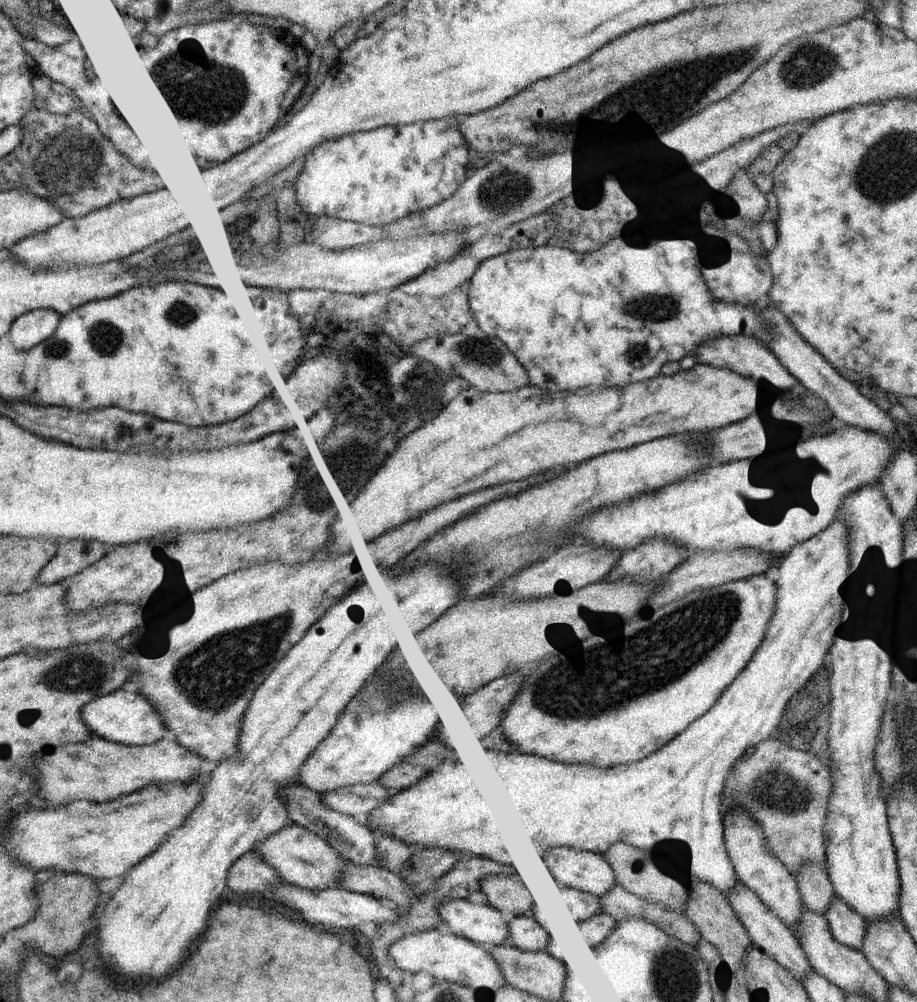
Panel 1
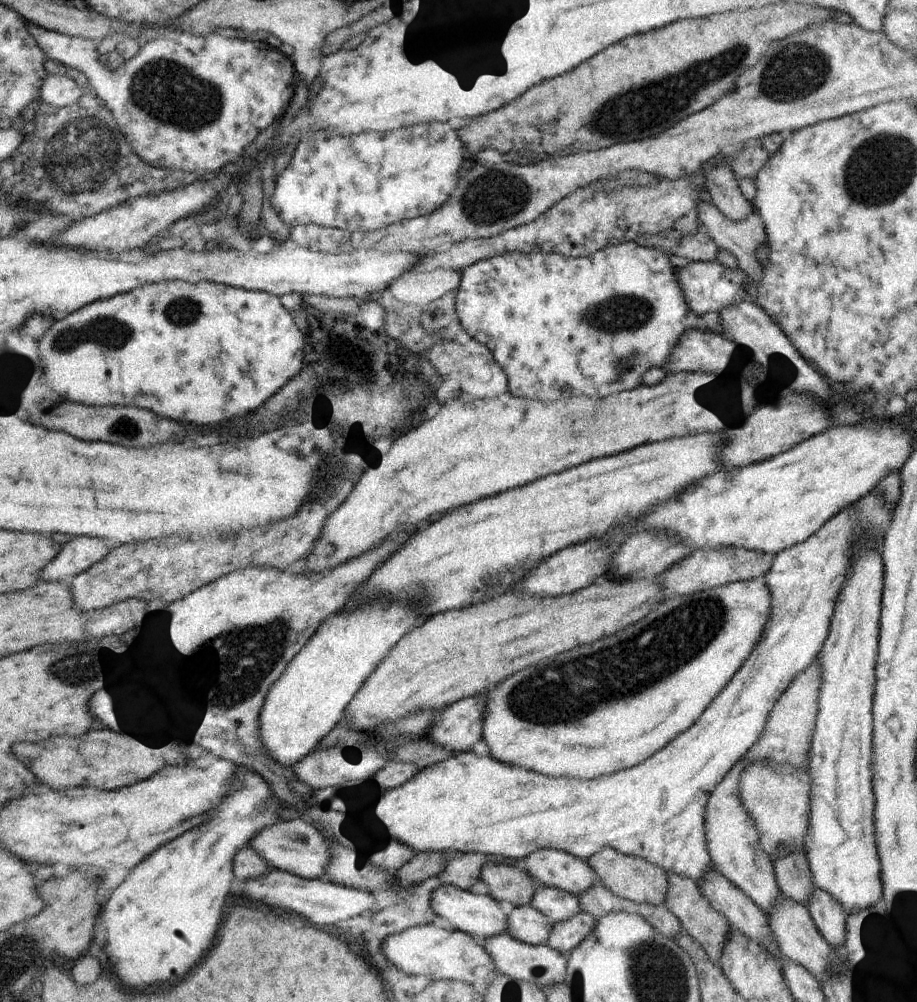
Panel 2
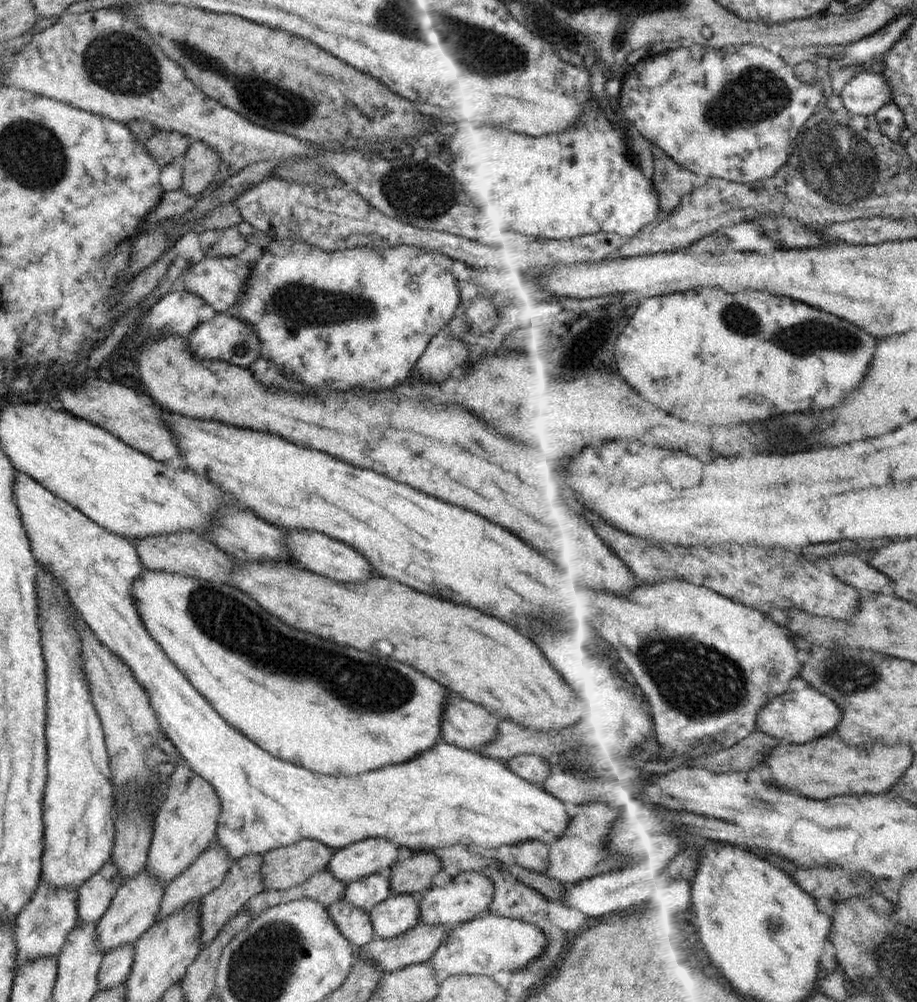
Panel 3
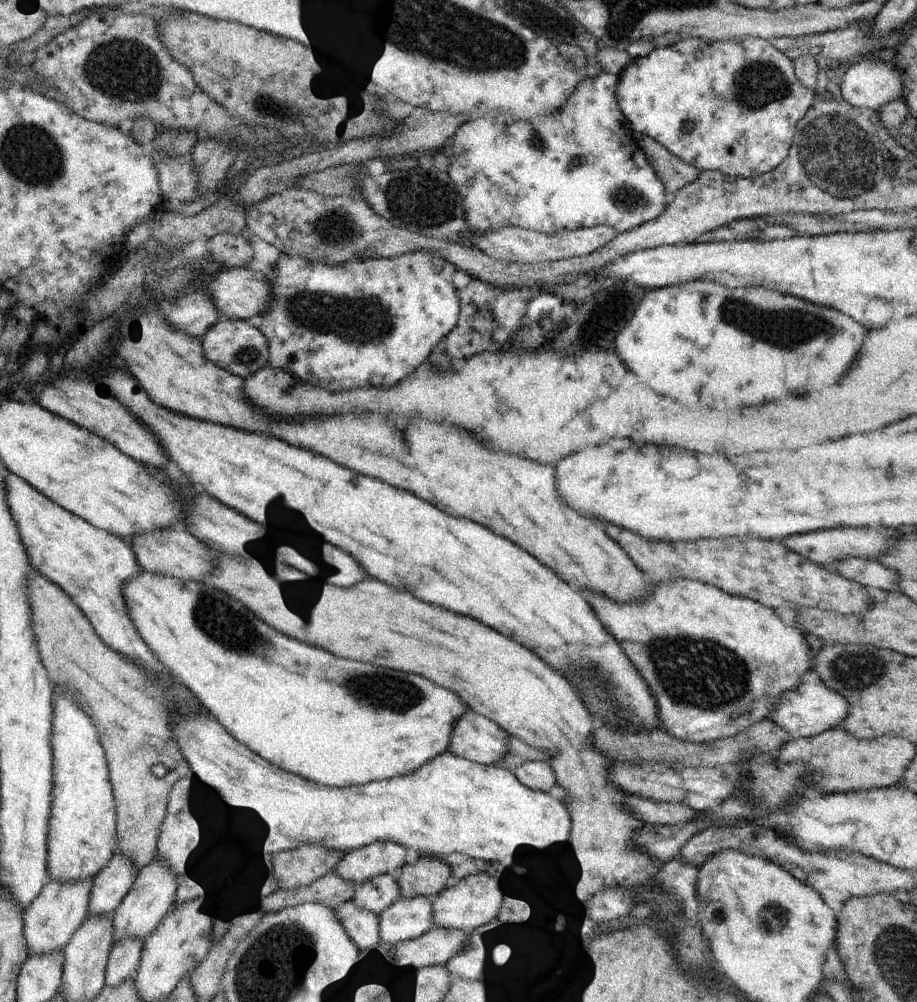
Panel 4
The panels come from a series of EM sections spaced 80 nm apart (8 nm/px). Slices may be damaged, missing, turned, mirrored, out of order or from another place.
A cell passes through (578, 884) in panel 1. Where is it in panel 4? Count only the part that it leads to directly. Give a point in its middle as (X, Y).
(368, 861)

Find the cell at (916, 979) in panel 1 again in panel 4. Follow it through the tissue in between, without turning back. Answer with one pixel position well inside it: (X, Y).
(49, 922)

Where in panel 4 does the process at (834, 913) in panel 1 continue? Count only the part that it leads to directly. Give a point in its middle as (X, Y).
(108, 888)

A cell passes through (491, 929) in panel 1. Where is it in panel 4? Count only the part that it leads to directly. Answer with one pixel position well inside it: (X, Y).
(475, 901)

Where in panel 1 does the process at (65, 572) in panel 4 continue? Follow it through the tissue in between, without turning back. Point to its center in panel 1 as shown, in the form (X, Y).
(672, 803)

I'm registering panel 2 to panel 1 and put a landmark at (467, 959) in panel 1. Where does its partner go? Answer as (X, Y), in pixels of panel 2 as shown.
(474, 955)

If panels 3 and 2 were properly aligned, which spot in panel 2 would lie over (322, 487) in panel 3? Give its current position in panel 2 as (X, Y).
(592, 494)

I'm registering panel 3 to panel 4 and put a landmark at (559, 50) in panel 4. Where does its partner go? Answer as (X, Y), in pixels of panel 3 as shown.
(561, 57)

